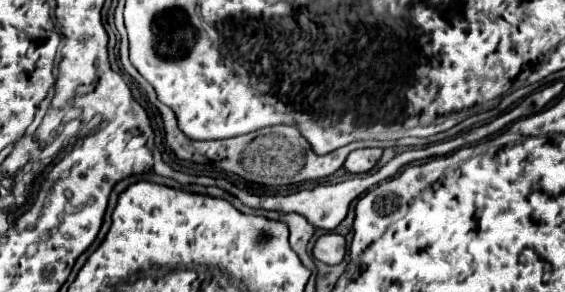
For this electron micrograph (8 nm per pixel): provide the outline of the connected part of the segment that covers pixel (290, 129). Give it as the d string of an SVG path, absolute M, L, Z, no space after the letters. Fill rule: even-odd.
M160 104L156 106L162 114L164 120L164 130L166 130L166 144L174 150L174 154L182 160L190 160L190 162L214 162L218 164L222 170L232 172L242 176L244 180L256 182L256 184L266 184L266 186L286 186L286 184L304 183L306 180L320 180L334 174L346 160L346 156L356 150L356 148L364 148L364 146L380 146L386 148L390 144L384 142L374 142L374 140L366 140L366 142L354 142L348 144L344 148L338 148L330 154L318 156L308 140L298 132L298 128L294 126L268 126L262 128L258 132L250 132L244 136L234 136L234 138L226 138L226 140L212 140L212 142L198 142L198 140L190 140L176 124L176 116L174 112Z

